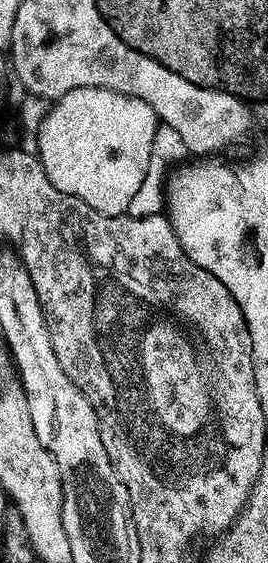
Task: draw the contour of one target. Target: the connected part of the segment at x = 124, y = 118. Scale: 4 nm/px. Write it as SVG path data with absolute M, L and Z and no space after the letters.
M74 88L51 103L36 136L38 157L54 188L82 199L98 212L120 216L146 177L157 125L154 108L142 100L106 88Z

